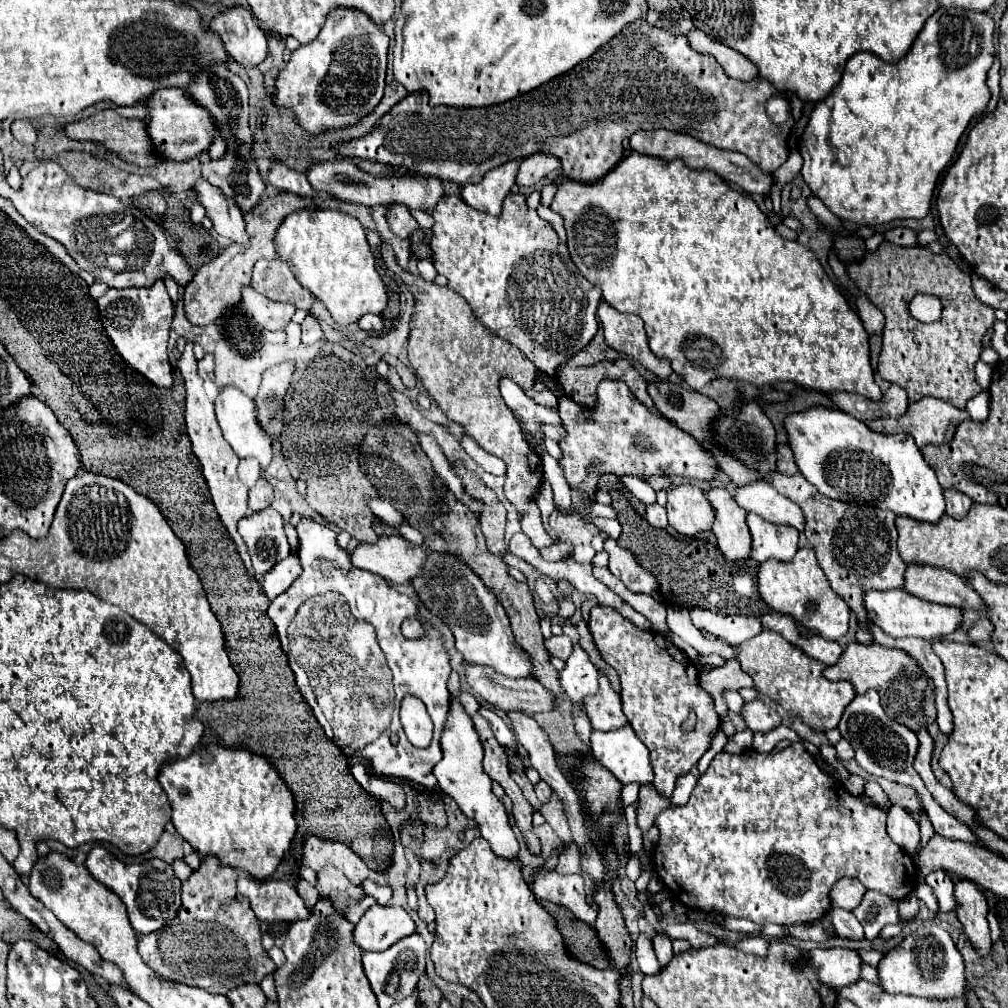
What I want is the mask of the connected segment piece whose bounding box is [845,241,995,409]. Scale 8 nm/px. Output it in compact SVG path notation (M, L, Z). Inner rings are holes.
M883 241L877 251L867 251L863 259L845 263L845 271L849 279L857 285L857 289L869 297L869 301L883 311L887 323L883 331L883 355L891 363L879 363L879 375L899 387L903 387L909 395L909 403L919 401L921 397L937 397L949 401L957 409L965 409L965 403L981 393L983 389L975 381L975 363L981 353L981 337L995 323L995 309L981 303L971 287L971 277L959 269L959 265L947 257L947 253L933 255L921 247L901 247L891 241ZM917 293L929 293L935 297L943 297L943 319L935 325L923 325L909 313L909 299Z

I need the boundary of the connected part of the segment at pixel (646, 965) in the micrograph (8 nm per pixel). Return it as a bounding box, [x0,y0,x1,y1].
[635,935,660,975]

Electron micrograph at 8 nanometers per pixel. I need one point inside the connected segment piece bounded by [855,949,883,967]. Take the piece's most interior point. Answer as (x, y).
(870, 956)

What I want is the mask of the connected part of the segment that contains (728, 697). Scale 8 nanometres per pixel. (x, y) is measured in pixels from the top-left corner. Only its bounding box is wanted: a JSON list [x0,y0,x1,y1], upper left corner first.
[723,691,743,713]

